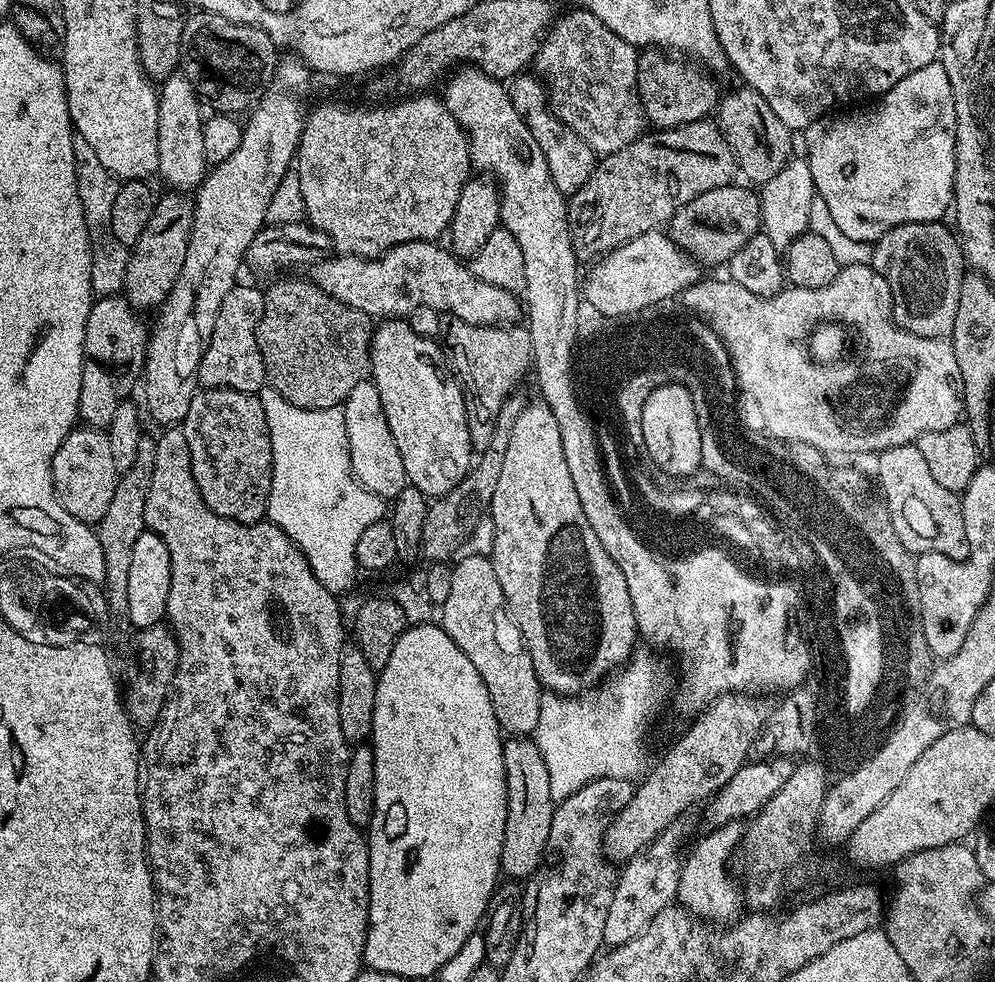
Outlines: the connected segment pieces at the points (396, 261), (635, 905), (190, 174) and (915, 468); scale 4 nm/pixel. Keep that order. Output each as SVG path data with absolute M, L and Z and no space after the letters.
M415 240L409 244L395 244L389 252L375 258L332 254L328 259L311 265L310 279L335 300L354 306L373 318L404 318L418 306L428 306L439 314L452 312L450 314L452 320L471 324L508 326L519 321L516 320L519 316L521 319L522 304L517 293L507 292L498 286L490 286L490 282L482 282L482 278L474 275L471 267L463 259L457 258L447 247L444 249L439 248L440 246L436 242Z
M687 815L679 816L660 837L619 869L614 898L606 913L605 945L625 944L638 938L638 934L642 934L646 926L650 926L653 918L676 900L682 865L680 847L684 844L684 836L692 832L692 824L688 819Z
M173 74L164 79L159 85L158 95L160 109L158 110L158 176L164 179L169 189L179 190L185 194L201 187L204 181L206 161L203 152L203 128L205 117L200 116L202 101L196 94L196 87L182 74Z
M915 444L887 448L875 460L879 495L906 550L913 554L946 554L946 558L955 560L967 558L966 522L962 518L960 496L936 481Z

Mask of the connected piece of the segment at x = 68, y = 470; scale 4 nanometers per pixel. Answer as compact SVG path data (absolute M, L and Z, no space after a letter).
M77 426L72 433L58 446L58 450L52 459L52 488L56 492L56 497L60 499L61 506L74 518L78 518L89 526L99 525L100 519L106 514L106 509L110 507L110 498L114 498L114 486L118 479L118 474L114 470L114 457L110 451L110 438L107 431L87 426Z

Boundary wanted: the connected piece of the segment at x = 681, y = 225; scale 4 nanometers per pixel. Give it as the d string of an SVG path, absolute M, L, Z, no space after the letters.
M733 182L721 188L707 189L706 194L698 194L698 198L686 202L686 206L677 210L667 225L667 235L671 236L681 252L701 265L727 265L734 254L746 246L749 238L761 231L759 195L751 187L739 188L738 185Z

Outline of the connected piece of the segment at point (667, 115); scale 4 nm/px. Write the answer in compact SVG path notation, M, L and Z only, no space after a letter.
M653 47L643 49L637 55L636 61L640 104L644 108L645 121L653 129L680 128L683 124L711 117L717 111L722 91L720 92L719 86L711 80L711 75L703 76L699 72L701 69L695 63Z

